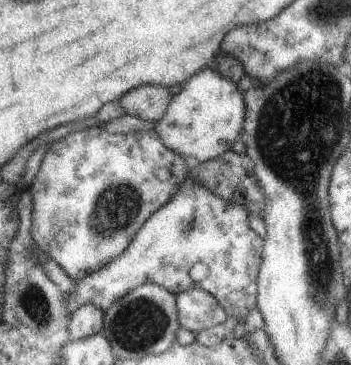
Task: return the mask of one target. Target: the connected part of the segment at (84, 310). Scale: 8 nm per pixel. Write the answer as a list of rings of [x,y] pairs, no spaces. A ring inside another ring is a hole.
[[[92,303],[81,306],[73,312],[67,326],[70,341],[88,338],[100,333],[104,320],[104,311],[96,308]]]

